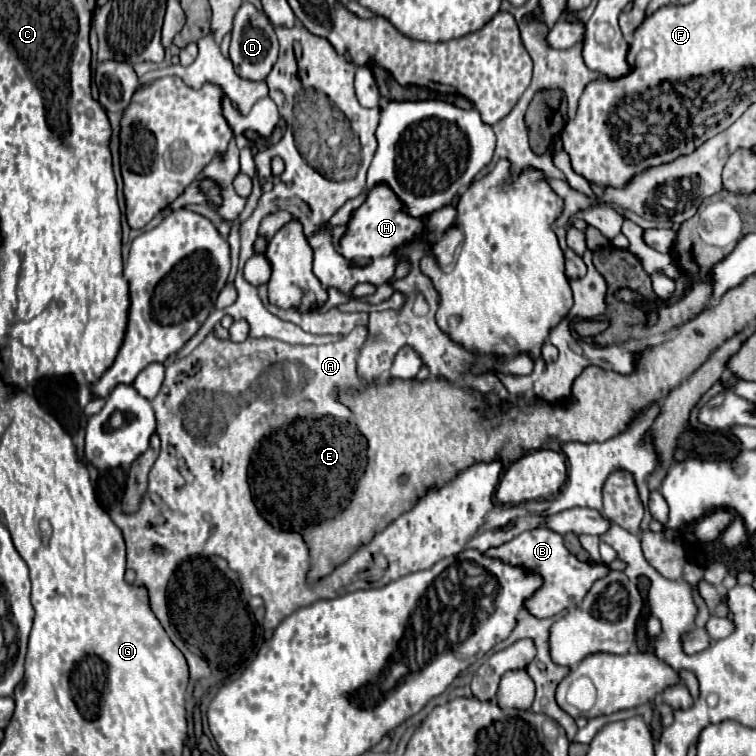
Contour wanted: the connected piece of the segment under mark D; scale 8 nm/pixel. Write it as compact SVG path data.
M243 2L235 12L233 32L231 32L229 56L235 66L235 72L247 80L265 80L273 64L277 62L277 52L279 52L279 42L269 18L263 12L259 12L251 2Z

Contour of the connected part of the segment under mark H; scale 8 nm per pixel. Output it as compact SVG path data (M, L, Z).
M379 182L369 190L365 202L351 212L351 218L339 242L339 254L351 260L351 264L355 266L367 266L377 258L393 254L405 244L423 242L427 252L437 260L437 264L447 266L453 262L453 252L461 244L461 240L463 232L457 226L457 210L453 206L445 206L437 212L431 212L425 218L413 218L405 212L405 206L397 198L397 194L387 184Z

